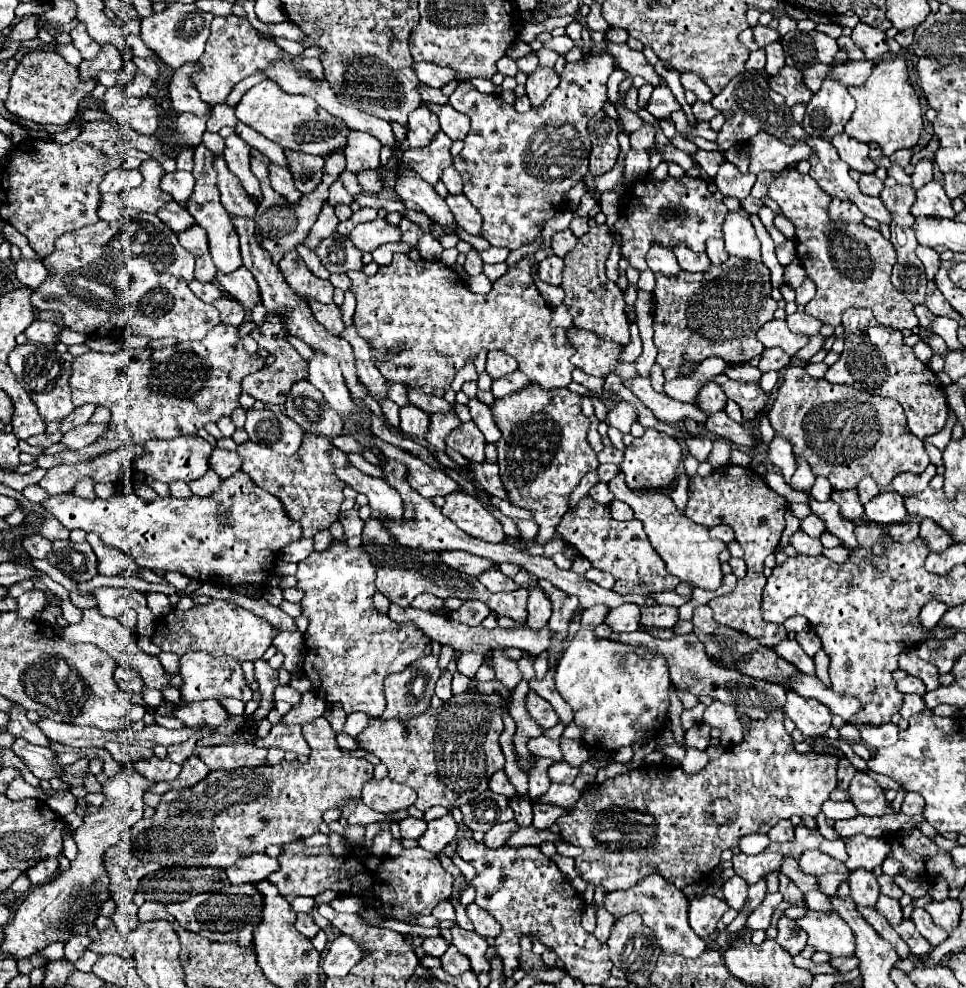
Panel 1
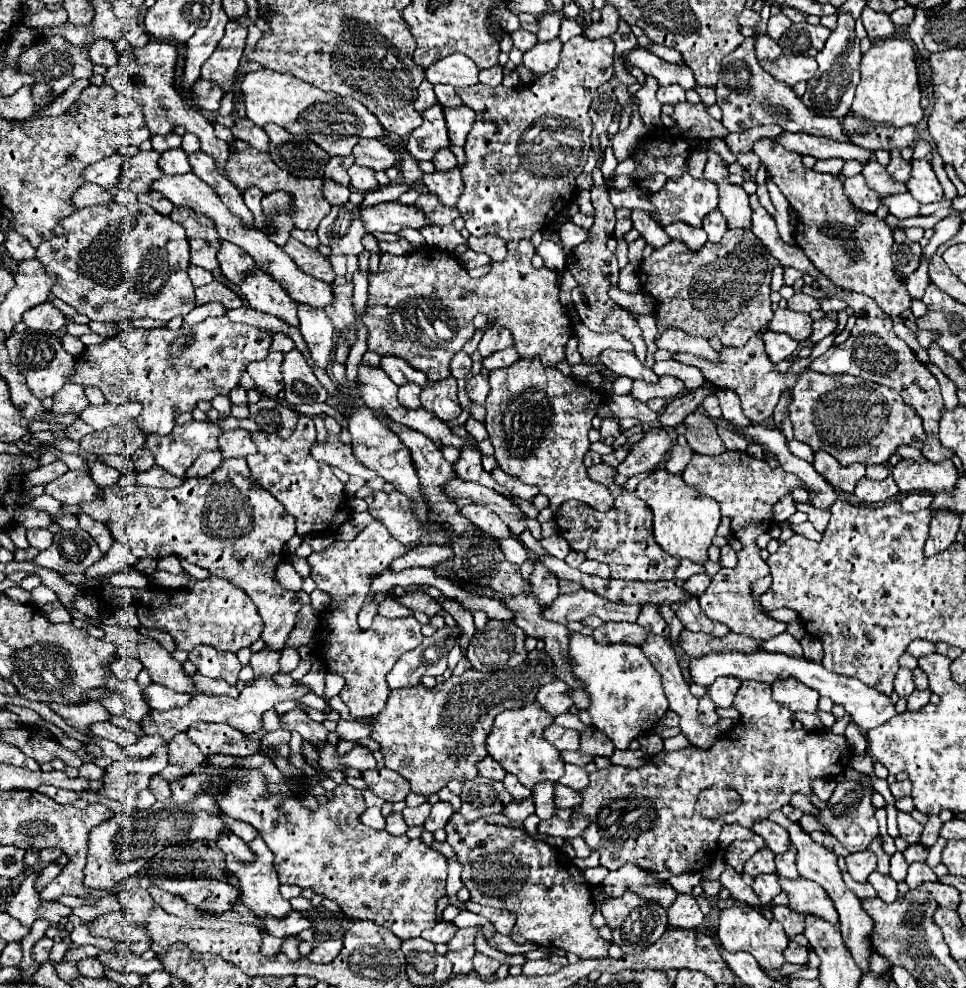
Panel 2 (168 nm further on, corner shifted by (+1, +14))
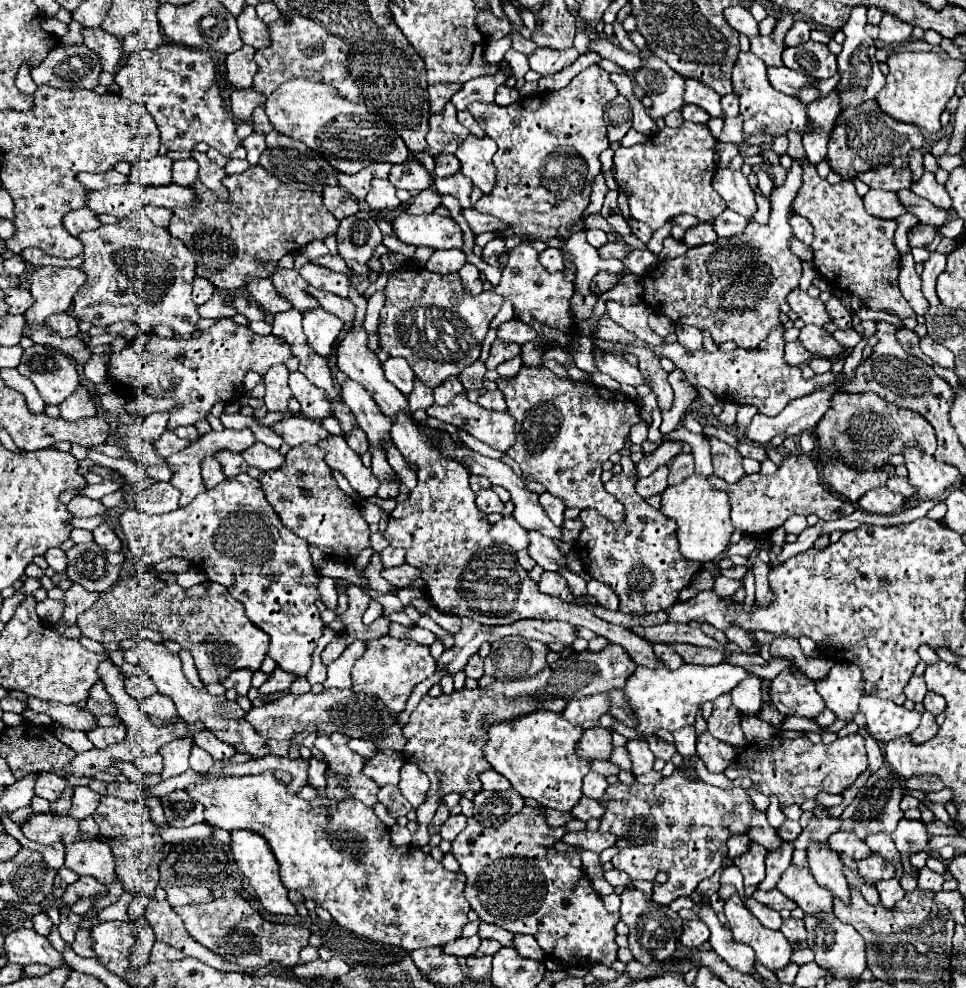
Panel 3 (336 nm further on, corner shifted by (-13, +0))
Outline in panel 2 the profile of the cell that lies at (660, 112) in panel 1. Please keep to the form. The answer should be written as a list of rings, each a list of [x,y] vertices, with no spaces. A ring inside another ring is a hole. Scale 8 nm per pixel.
[[[660,86],[658,100],[662,104],[678,104],[678,102],[686,102],[686,96],[684,96],[684,90],[678,86]]]

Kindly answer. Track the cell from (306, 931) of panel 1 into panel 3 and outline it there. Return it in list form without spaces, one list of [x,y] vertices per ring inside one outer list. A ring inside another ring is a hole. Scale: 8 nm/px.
[[[214,888],[212,892],[216,898],[212,904],[190,904],[182,908],[174,908],[174,912],[182,918],[186,930],[196,942],[206,946],[208,950],[214,950],[220,956],[228,956],[228,960],[234,960],[246,972],[252,972],[258,966],[264,966],[266,962],[276,962],[288,968],[298,964],[300,950],[308,946],[308,938],[310,938],[308,928],[292,926],[292,924],[274,924],[264,920],[234,890]]]

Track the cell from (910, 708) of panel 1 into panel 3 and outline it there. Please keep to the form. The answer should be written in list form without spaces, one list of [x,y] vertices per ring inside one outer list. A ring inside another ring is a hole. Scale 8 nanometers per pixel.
[[[912,676],[904,692],[906,692],[906,698],[908,698],[908,700],[912,700],[912,702],[922,702],[922,700],[924,700],[924,694],[928,692],[928,690],[926,690],[926,682],[924,682],[924,678],[916,678],[916,676]]]

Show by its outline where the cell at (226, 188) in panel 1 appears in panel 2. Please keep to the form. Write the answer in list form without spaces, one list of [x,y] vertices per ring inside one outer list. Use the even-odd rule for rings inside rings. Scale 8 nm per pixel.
[[[148,42],[142,48],[128,48],[124,54],[118,54],[118,62],[108,68],[104,74],[104,82],[112,86],[118,94],[132,96],[142,100],[146,124],[152,134],[170,134],[176,126],[184,126],[188,132],[196,134],[202,144],[202,152],[210,154],[216,160],[216,168],[224,174],[226,158],[230,156],[228,144],[214,136],[212,122],[204,116],[204,112],[190,104],[176,88],[176,64],[178,64],[178,46],[172,42]]]

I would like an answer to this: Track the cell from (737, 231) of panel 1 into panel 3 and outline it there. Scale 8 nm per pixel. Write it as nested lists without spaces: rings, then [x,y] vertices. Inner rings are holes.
[[[720,168],[714,174],[712,180],[714,190],[724,198],[726,206],[740,216],[744,216],[748,222],[754,218],[758,206],[754,202],[754,190],[750,188],[748,180],[742,176],[740,170],[730,170],[730,168]]]

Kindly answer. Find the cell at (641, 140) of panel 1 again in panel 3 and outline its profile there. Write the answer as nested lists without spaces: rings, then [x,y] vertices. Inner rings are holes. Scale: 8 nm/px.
[[[656,56],[646,58],[646,64],[636,72],[636,84],[652,98],[652,108],[646,112],[654,120],[666,118],[672,110],[678,110],[684,104],[684,78]]]

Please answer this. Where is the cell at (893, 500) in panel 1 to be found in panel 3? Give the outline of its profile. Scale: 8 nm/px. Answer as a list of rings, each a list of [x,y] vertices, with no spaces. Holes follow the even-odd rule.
[[[882,486],[876,490],[868,490],[868,494],[858,500],[858,506],[872,514],[894,514],[904,508],[904,496]]]

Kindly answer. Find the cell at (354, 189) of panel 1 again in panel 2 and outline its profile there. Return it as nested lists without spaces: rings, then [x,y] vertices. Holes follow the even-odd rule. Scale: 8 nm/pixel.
[[[352,164],[348,168],[348,174],[352,178],[352,182],[350,182],[352,188],[358,190],[358,192],[370,192],[370,190],[376,190],[378,188],[374,170],[370,170],[370,168],[362,168],[358,164]]]

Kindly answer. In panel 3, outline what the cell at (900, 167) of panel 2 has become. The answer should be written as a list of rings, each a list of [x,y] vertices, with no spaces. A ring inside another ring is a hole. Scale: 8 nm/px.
[[[912,150],[912,154],[908,154],[908,158],[910,158],[908,168],[912,170],[912,182],[918,182],[918,178],[924,172],[924,168],[922,168],[922,156],[924,156],[922,150]]]

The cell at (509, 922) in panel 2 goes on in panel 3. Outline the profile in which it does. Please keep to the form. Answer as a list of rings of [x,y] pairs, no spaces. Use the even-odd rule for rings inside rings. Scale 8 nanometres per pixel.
[[[514,936],[514,948],[526,956],[526,958],[532,958],[532,960],[542,960],[546,954],[538,948],[538,942],[532,938],[532,936]]]

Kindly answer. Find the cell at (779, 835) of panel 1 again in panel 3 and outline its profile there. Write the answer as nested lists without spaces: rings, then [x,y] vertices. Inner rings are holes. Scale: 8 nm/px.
[[[814,844],[808,848],[808,864],[814,880],[832,892],[834,898],[850,902],[850,886],[844,876],[844,862],[828,844]]]

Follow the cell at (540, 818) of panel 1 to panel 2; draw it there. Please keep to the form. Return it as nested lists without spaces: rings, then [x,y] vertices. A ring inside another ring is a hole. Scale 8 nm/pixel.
[[[556,784],[554,786],[554,800],[556,800],[556,808],[576,808],[582,800],[578,790],[566,788],[564,784]]]

